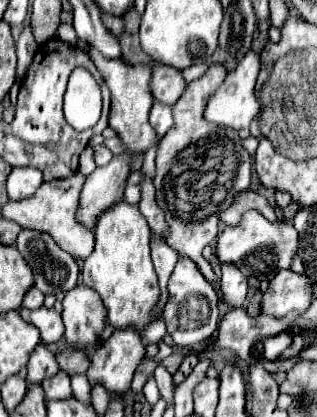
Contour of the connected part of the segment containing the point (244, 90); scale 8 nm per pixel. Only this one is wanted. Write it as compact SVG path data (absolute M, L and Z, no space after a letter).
M249 50L243 60L239 62L239 66L235 68L235 72L227 74L225 82L221 84L221 88L209 98L207 102L207 108L205 108L205 118L209 122L215 122L219 126L227 126L227 128L233 128L241 138L247 138L249 136L249 124L253 118L259 116L259 102L257 102L257 96L255 96L255 82L257 82L257 76L259 76L259 54Z

